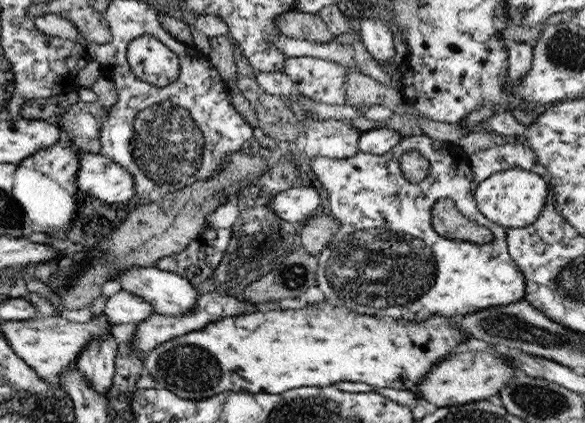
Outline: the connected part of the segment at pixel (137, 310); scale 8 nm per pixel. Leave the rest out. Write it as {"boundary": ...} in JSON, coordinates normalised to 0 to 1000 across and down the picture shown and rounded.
{"boundary":[[[209,686],[195,693],[181,712],[176,742],[205,778],[215,768],[236,768],[263,742],[260,721],[234,702],[231,695]]]}

